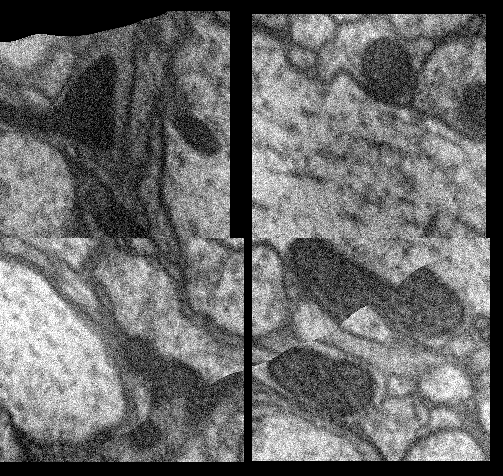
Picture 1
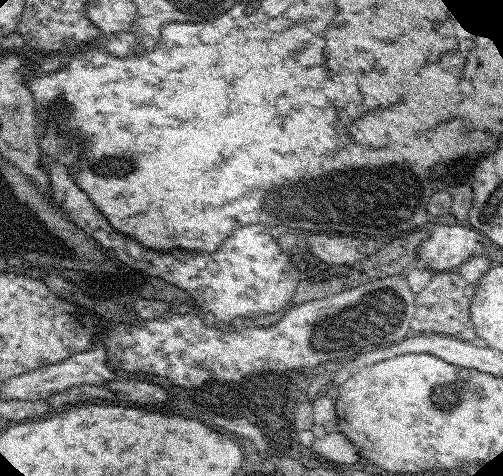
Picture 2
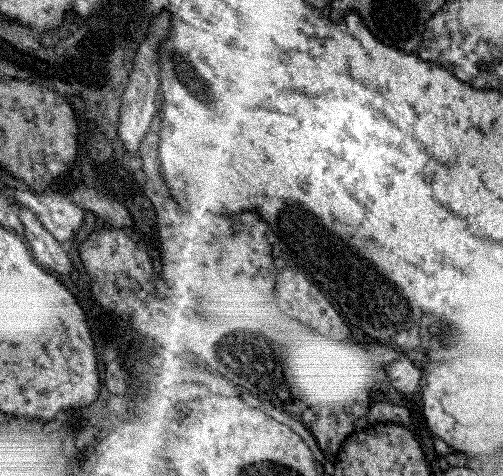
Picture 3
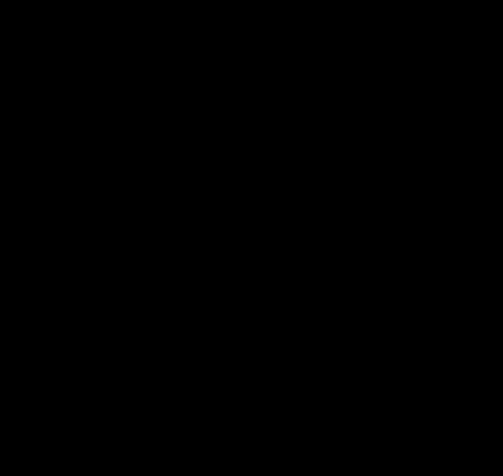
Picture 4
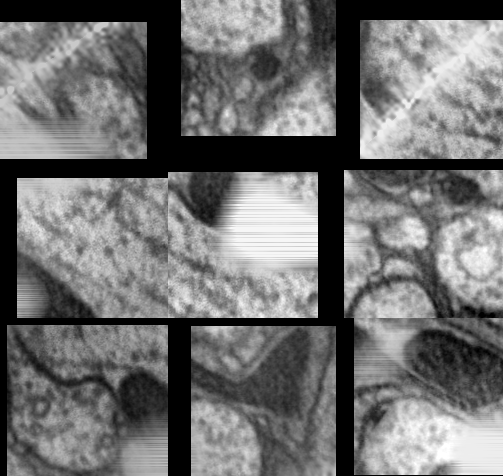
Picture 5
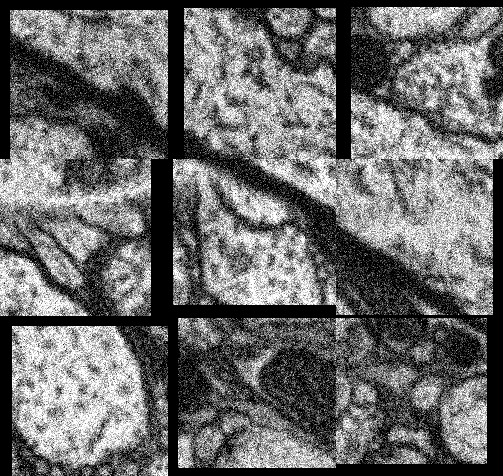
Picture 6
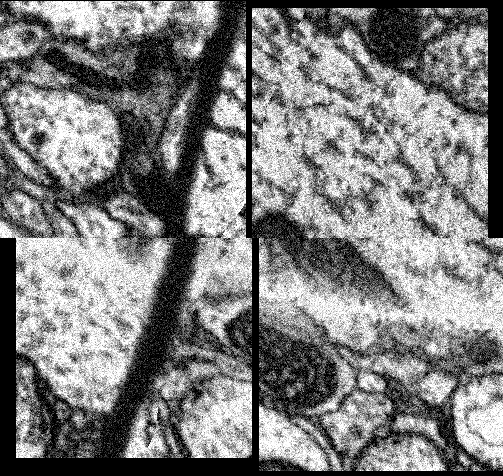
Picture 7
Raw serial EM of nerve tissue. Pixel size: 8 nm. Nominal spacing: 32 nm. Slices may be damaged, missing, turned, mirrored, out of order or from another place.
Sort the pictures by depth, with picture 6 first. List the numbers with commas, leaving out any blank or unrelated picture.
6, 7, 3, 5, 1, 2

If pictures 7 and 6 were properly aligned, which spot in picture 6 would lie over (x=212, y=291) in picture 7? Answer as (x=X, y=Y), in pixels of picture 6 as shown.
(x=244, y=341)

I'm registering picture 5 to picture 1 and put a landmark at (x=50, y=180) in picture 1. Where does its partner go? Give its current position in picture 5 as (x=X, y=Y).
(x=238, y=447)

